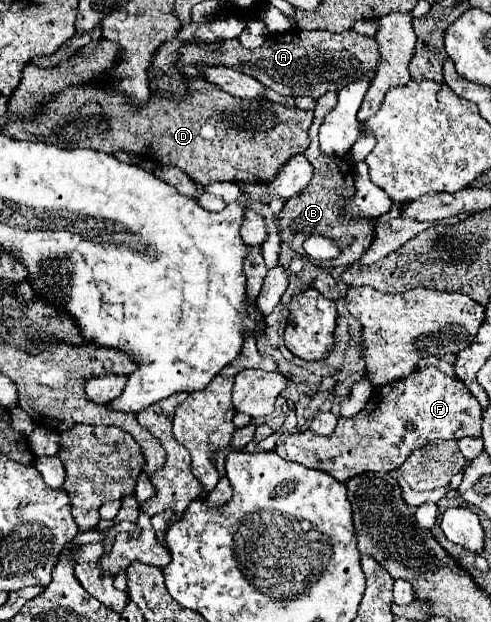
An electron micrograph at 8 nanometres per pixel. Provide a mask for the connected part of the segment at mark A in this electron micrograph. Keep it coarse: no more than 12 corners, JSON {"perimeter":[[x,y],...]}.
{"perimeter":[[292,30],[256,50],[190,44],[198,64],[228,66],[284,96],[338,92],[374,70],[376,40]]}

